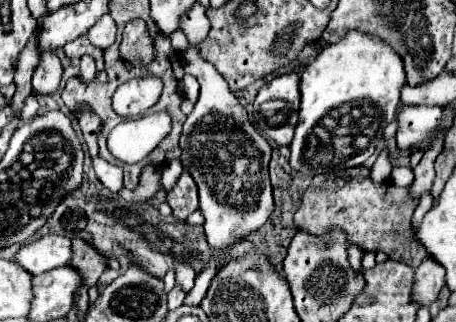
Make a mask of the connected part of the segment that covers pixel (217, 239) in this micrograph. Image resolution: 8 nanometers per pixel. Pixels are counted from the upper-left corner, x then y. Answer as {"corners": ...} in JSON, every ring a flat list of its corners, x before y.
{"corners":[[188,45,188,49,184,51,184,71,198,79,200,97,194,105,194,111,184,121,184,129,180,135,184,159,180,161,198,185,200,211,204,215,202,227,208,247,212,249,212,261,208,261,206,267,196,275,194,287,186,295,184,303,200,305,212,277,220,269,220,261,232,251,236,243,240,243,252,231,260,229,274,211,272,187,268,177,272,147,260,133,256,133,254,125,248,121,246,109,230,93,224,77,216,73,214,65,206,61,194,45]]}

